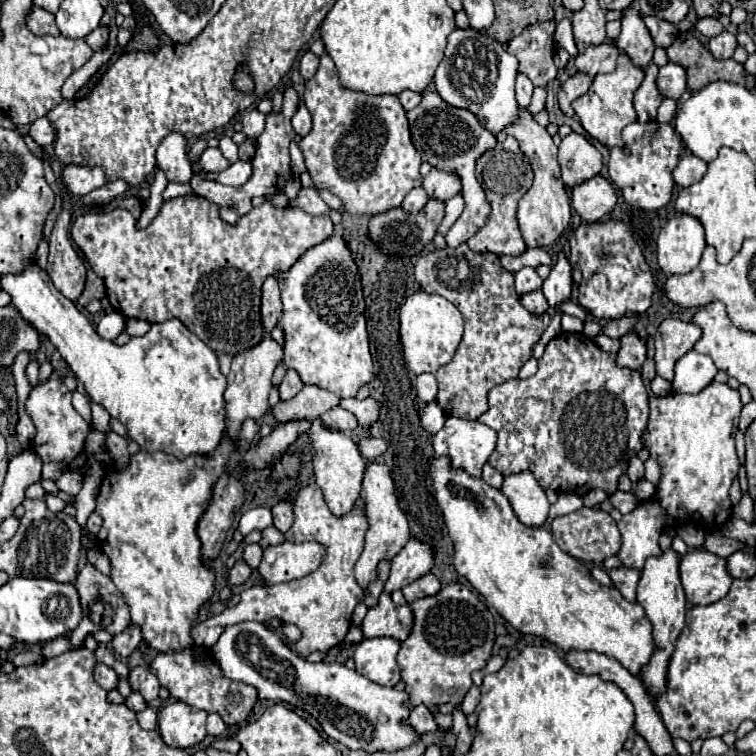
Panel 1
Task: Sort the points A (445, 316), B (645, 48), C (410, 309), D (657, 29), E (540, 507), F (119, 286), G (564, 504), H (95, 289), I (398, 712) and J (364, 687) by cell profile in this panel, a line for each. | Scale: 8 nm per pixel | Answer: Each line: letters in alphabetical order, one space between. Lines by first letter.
A C
B
D
E
F
G
H
I J

